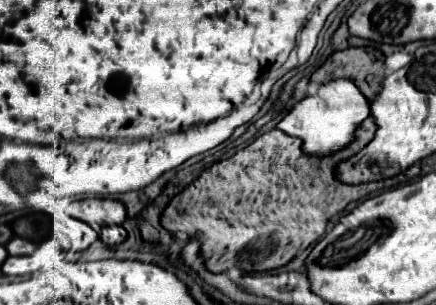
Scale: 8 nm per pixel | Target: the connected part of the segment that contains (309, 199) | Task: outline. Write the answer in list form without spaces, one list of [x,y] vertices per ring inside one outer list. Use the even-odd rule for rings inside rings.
[[[368,118],[362,122],[356,142],[352,146],[340,150],[340,154],[334,154],[332,158],[306,158],[300,150],[300,140],[292,138],[280,130],[270,130],[262,134],[258,140],[254,140],[248,148],[236,152],[232,158],[222,160],[208,168],[200,178],[196,178],[190,186],[186,186],[178,196],[170,200],[162,214],[162,226],[170,232],[188,232],[192,234],[194,224],[194,236],[202,240],[202,256],[206,260],[206,266],[210,272],[226,272],[230,268],[240,268],[242,272],[268,272],[286,266],[300,250],[306,250],[312,242],[320,240],[326,232],[326,224],[332,216],[342,212],[352,200],[358,200],[364,196],[364,186],[350,186],[340,182],[334,176],[334,170],[340,162],[352,158],[358,154],[376,134],[376,122],[374,118]],[[238,200],[244,208],[250,208],[254,216],[250,218],[256,222],[258,228],[246,228],[246,220],[234,218],[230,214],[232,206],[238,206]]]

